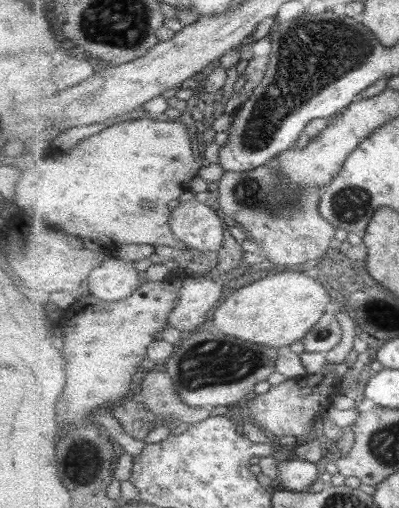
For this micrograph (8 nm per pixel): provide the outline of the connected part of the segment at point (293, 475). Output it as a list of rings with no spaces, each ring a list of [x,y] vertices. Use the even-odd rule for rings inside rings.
[[[298,457],[289,458],[280,464],[282,488],[294,492],[307,492],[319,481],[320,463],[301,460]]]

